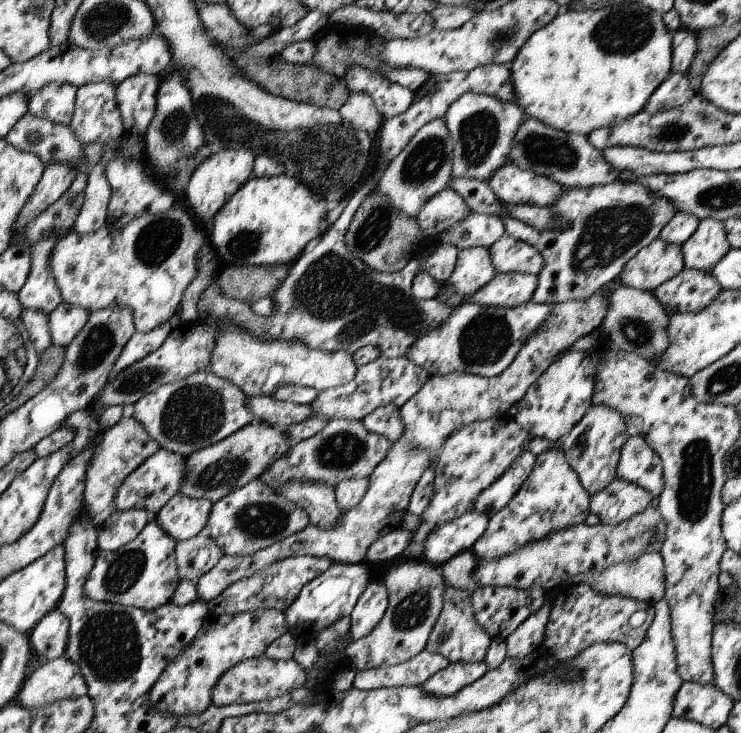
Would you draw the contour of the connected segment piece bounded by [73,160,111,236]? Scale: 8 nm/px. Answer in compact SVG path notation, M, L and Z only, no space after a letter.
M101 160L88 175L87 185L83 192L84 204L73 227L73 231L79 232L81 236L96 232L106 222L111 197L111 188L105 177L106 165L107 162Z

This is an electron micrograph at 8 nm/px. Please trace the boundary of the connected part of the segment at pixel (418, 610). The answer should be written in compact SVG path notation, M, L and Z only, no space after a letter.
M398 559L390 562L378 576L388 591L388 608L370 634L350 642L345 648L345 654L357 670L397 665L420 654L426 649L432 627L443 607L446 584L439 567L426 560Z

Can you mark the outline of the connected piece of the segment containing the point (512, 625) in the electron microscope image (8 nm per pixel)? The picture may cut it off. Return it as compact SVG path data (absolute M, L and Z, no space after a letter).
M485 586L474 591L471 596L474 616L478 624L492 637L504 641L505 638L534 614L546 601L546 590L517 589L516 587Z

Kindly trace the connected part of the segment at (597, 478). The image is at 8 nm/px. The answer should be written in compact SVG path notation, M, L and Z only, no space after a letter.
M604 405L589 408L570 434L562 440L561 450L566 462L574 469L584 490L595 495L617 478L621 448L630 436L625 432L626 423L616 410Z

